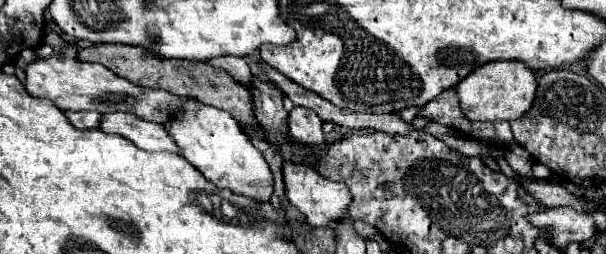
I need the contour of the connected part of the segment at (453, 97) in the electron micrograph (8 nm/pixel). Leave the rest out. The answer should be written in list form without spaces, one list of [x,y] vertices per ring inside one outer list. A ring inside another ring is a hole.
[[[449,88],[441,94],[441,98],[435,98],[433,102],[425,104],[423,108],[419,108],[419,114],[431,122],[439,122],[443,126],[453,128],[455,120],[463,118],[463,112],[459,108],[459,96],[455,92],[455,88]]]

